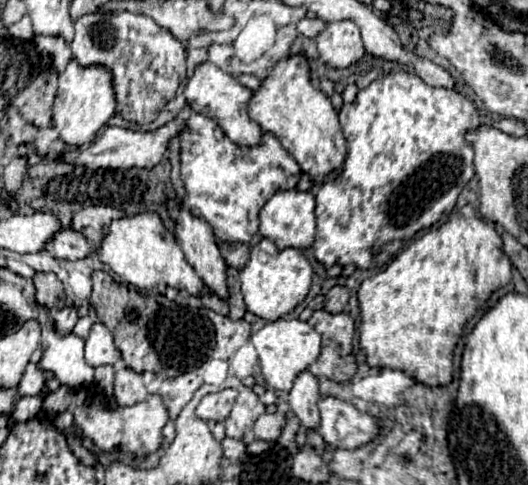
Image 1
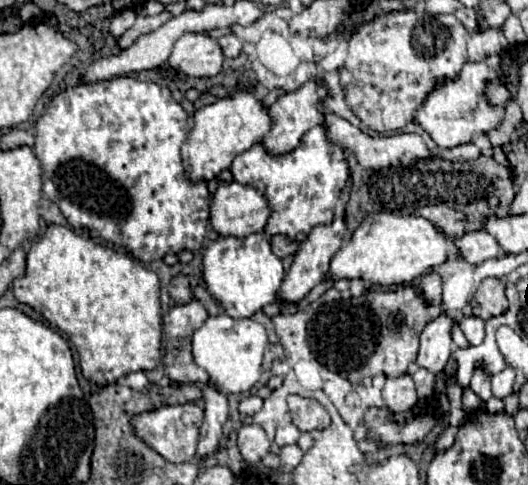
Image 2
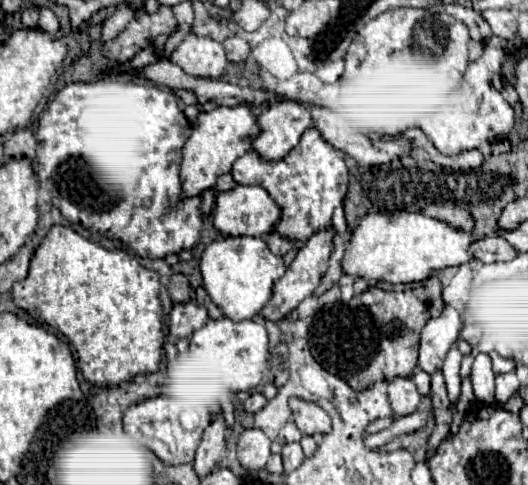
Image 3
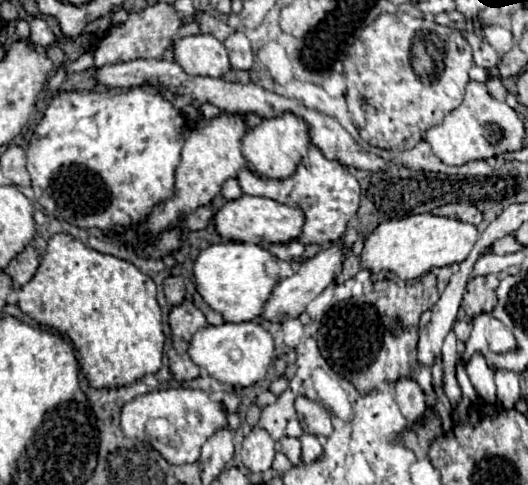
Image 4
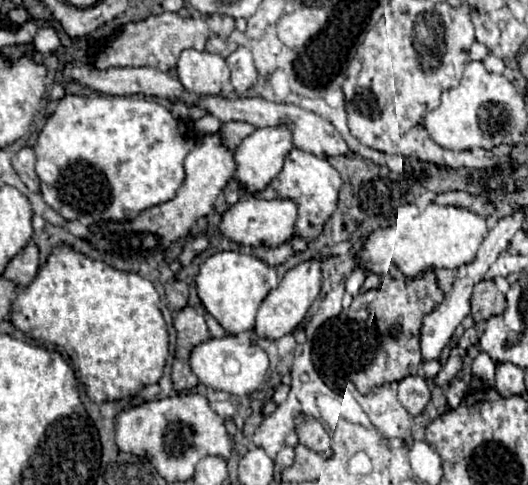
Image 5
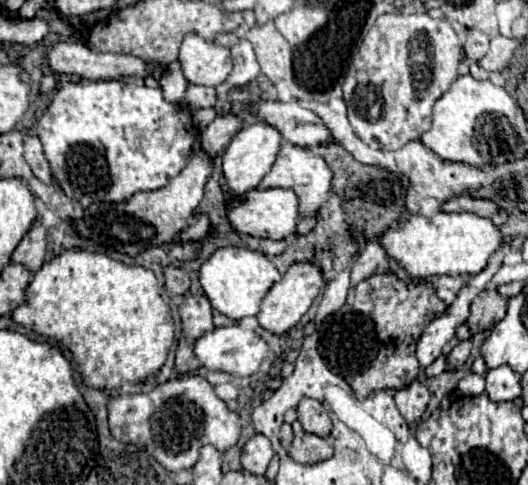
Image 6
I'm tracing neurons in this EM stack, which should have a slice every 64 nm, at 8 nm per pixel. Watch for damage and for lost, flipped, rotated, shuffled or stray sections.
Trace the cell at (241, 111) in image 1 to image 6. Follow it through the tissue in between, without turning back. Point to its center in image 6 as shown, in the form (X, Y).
(251, 155)

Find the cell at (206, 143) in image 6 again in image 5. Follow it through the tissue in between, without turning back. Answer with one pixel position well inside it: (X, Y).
(233, 132)

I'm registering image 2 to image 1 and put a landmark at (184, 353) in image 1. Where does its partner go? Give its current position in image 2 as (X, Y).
(339, 350)

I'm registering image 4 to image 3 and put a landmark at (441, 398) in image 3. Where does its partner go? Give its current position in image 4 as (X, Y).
(442, 398)

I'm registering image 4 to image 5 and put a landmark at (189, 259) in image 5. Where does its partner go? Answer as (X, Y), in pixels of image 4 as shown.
(185, 254)

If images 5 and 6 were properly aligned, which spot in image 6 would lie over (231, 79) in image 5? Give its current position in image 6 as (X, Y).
(232, 68)

